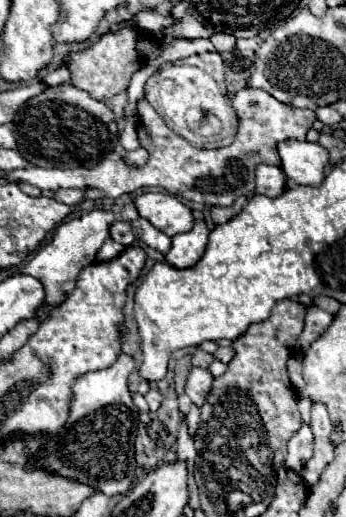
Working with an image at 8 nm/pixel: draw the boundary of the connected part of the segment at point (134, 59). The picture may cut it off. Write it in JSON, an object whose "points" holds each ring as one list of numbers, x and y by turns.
{"points":[[125,26,119,30,107,32,85,50,69,52,65,56,65,66,71,72,69,84,89,92,95,100,101,100,101,102,125,92,129,88,131,76,143,66,141,62,145,62,145,56,137,52,137,42,143,38,143,34,145,32,141,32,135,26]]}

